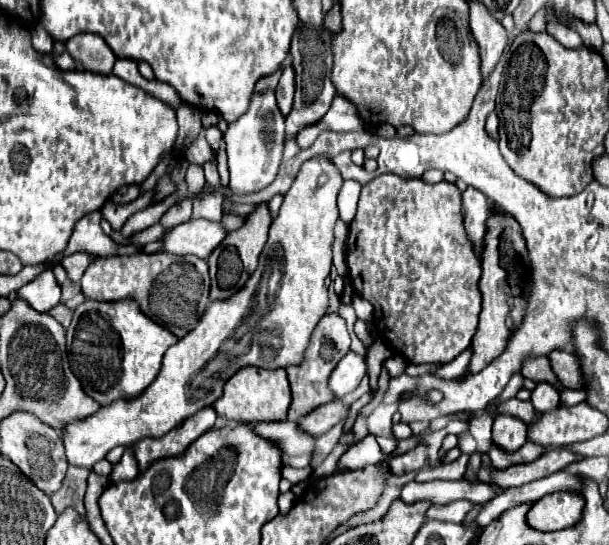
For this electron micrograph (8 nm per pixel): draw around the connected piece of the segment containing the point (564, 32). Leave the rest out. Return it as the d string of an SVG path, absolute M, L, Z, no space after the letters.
M546 16L546 32L552 34L558 42L562 42L566 48L580 48L582 46L582 38L578 36L576 30L552 20L550 16Z

